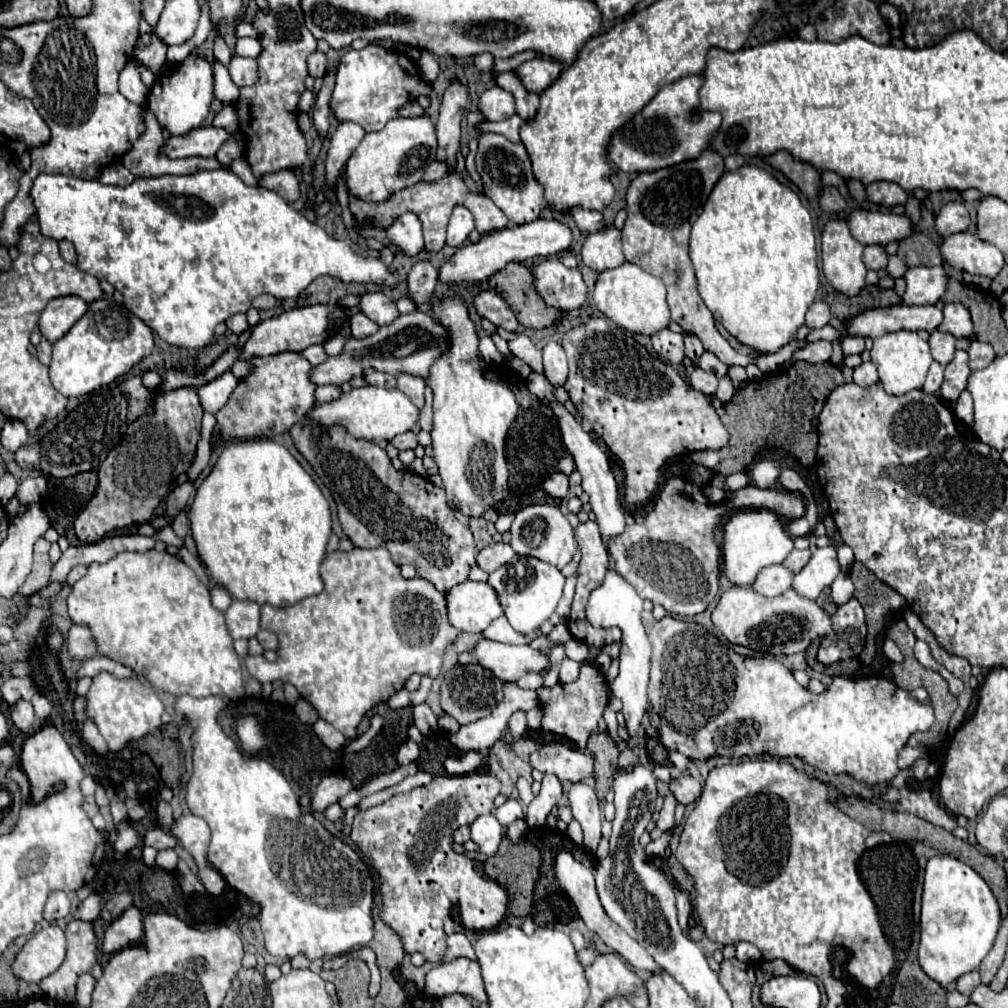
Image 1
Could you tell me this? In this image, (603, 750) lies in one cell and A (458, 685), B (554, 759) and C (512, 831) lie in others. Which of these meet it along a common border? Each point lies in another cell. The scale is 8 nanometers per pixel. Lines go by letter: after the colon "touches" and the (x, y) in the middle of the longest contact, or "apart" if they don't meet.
A: apart
B: touches (592, 759)
C: apart

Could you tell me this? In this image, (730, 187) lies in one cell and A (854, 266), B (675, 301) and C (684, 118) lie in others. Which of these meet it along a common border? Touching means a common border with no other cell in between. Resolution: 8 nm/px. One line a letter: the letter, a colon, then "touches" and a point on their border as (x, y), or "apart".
A: touches (818, 257)
B: touches (695, 221)
C: apart

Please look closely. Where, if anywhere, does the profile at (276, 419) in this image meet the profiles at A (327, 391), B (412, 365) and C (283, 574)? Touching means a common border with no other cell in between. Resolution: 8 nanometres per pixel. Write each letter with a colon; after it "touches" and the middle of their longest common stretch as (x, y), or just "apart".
A: touches (314, 394)
B: touches (311, 379)
C: touches (253, 438)

